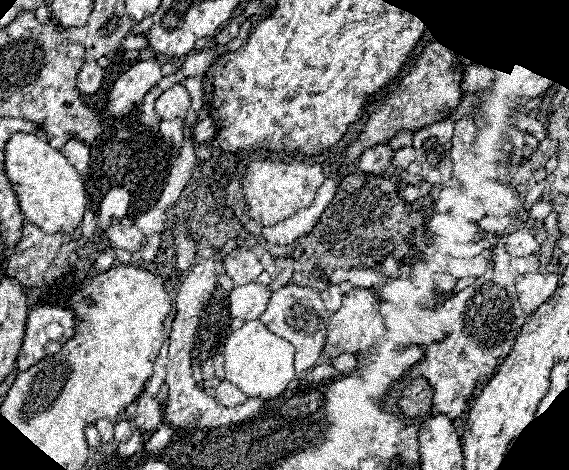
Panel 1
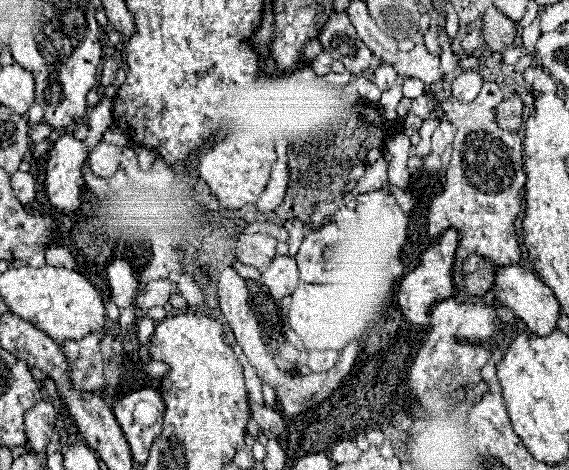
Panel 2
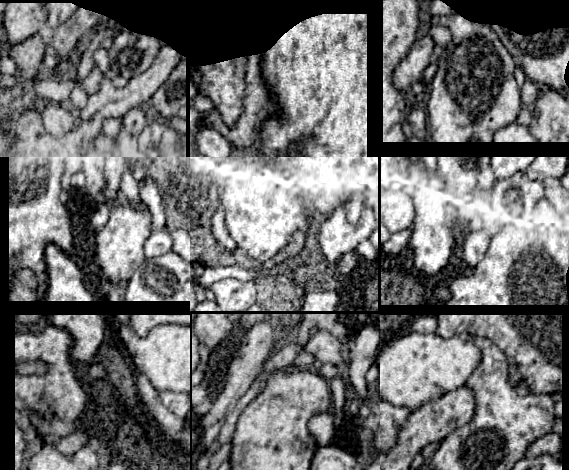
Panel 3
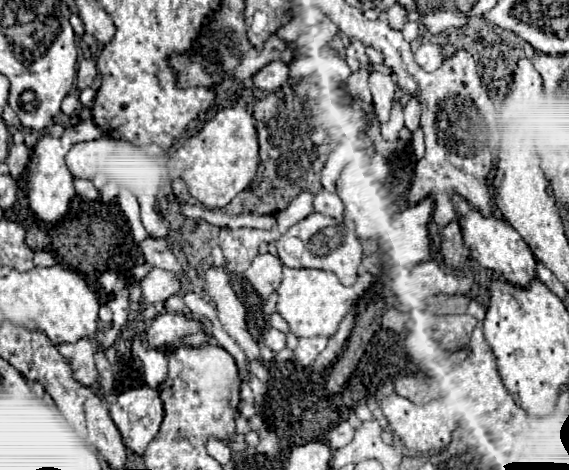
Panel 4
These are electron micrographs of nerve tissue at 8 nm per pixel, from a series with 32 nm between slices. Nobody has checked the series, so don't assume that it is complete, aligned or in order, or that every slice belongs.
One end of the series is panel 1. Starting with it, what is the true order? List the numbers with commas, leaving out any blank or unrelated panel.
1, 2, 3, 4

